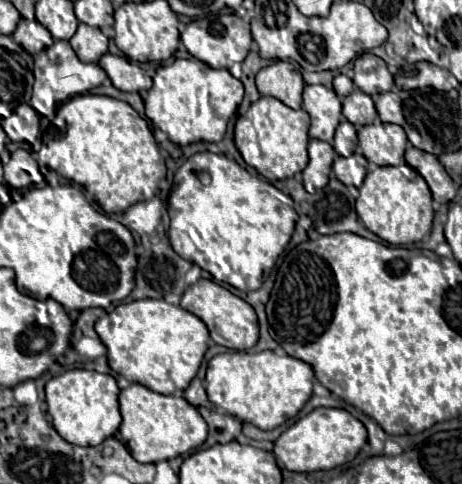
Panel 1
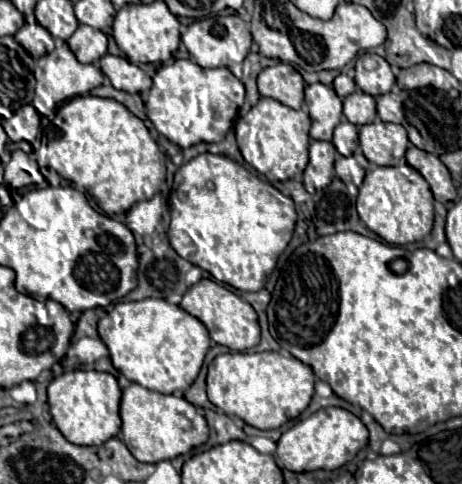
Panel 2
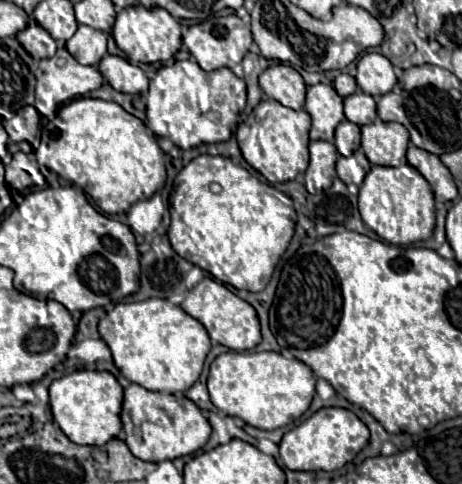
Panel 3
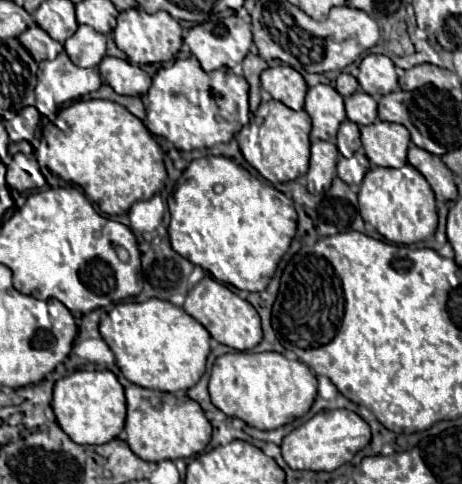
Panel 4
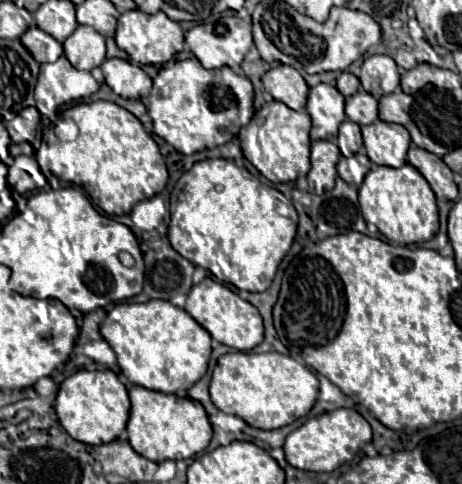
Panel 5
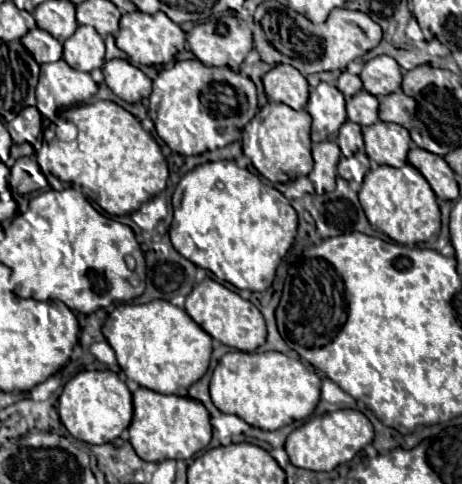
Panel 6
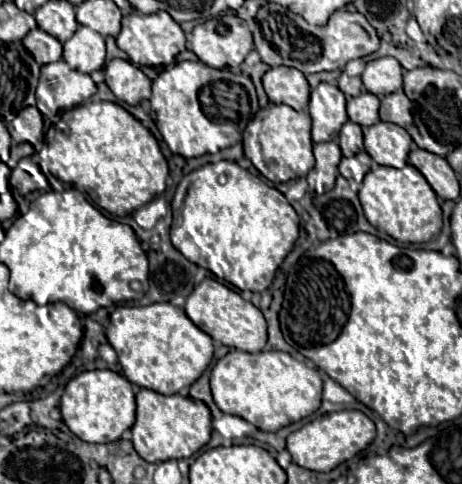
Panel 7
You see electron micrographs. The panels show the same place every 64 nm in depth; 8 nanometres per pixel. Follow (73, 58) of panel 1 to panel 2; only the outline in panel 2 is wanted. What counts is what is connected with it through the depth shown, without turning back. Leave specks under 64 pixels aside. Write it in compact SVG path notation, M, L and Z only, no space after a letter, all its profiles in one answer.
M58 42L56 48L50 54L44 54L38 60L38 68L42 70L42 74L34 74L36 76L36 94L32 100L32 106L44 116L44 108L48 108L48 118L54 118L54 112L58 110L58 106L74 96L82 96L88 94L92 88L100 86L104 80L104 74L100 72L100 68L96 68L94 64L80 64L74 56L74 52L68 48L66 42Z

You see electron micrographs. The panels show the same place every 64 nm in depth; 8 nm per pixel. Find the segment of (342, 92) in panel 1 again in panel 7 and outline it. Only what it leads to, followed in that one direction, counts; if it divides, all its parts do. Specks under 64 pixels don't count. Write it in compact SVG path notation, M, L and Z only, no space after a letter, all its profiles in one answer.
M342 72L342 76L338 78L338 88L346 94L346 96L358 96L362 92L362 80L358 76L348 76L346 72Z

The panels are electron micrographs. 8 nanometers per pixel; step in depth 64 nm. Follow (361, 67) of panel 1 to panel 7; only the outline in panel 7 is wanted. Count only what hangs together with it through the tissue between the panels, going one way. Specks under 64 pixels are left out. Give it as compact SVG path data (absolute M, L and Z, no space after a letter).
M384 56L366 64L362 72L362 82L368 92L376 96L386 96L402 88L402 66L396 58Z

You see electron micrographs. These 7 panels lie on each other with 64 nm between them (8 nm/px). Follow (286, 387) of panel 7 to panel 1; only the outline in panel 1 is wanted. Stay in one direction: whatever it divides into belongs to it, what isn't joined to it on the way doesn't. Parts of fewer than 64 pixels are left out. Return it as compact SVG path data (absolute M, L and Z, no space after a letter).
M272 350L216 354L208 362L206 372L206 392L210 402L260 430L272 430L288 418L294 418L312 396L312 384L314 370L310 364L292 356L278 356Z

